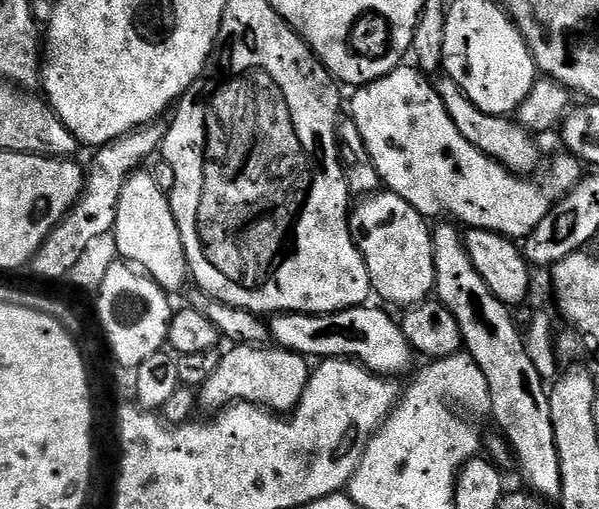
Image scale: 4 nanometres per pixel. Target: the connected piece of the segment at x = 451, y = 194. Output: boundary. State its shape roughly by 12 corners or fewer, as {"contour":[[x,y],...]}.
{"contour":[[397,67],[347,111],[382,184],[420,215],[521,241],[583,178],[540,187],[455,129]]}

